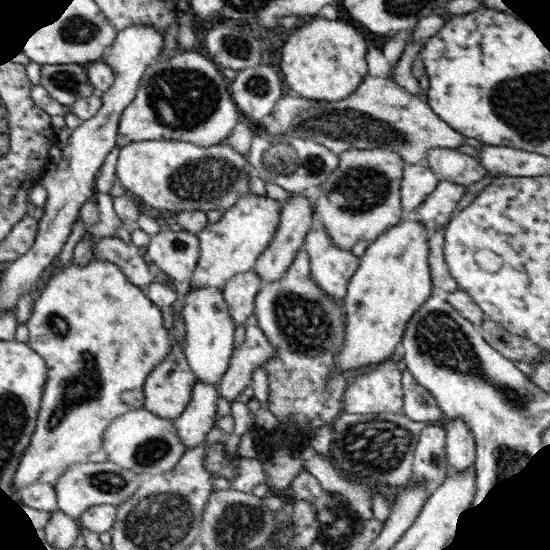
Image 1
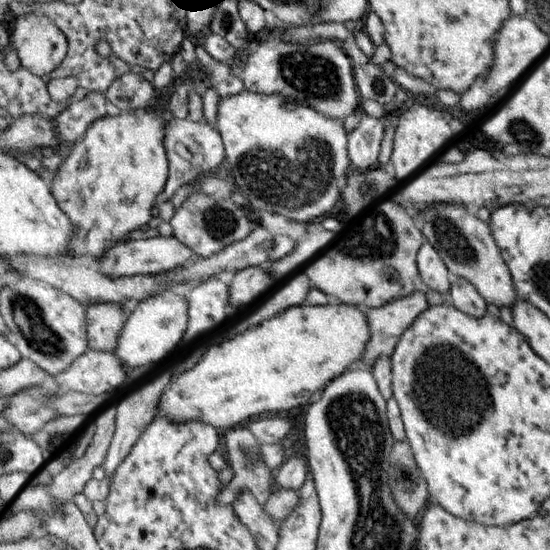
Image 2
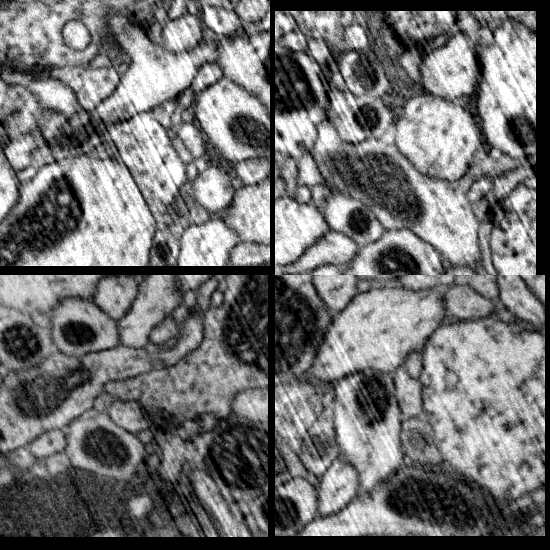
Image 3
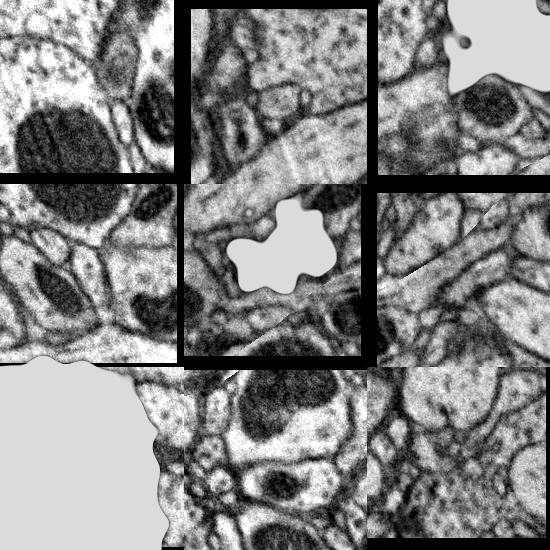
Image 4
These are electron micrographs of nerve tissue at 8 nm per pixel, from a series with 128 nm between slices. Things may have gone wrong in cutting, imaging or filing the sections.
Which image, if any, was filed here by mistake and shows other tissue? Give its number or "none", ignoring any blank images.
none

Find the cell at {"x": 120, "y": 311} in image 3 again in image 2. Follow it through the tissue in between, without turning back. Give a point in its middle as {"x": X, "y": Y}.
{"x": 105, "y": 322}

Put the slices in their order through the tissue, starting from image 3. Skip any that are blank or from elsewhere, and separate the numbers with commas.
3, 1, 2, 4

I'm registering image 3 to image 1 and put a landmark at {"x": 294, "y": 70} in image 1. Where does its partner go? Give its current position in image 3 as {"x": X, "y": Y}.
{"x": 396, "y": 130}

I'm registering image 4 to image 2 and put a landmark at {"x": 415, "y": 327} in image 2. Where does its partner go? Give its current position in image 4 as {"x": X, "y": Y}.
{"x": 106, "y": 226}

